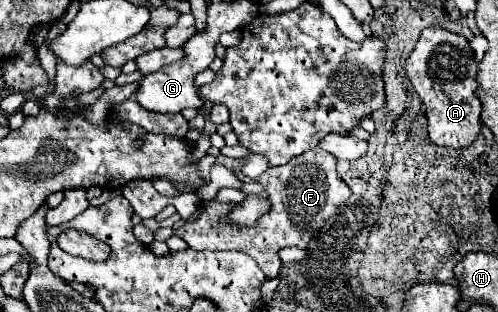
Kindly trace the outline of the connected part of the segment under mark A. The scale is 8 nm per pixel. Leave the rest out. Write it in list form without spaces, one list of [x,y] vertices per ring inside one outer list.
[[[440,26],[426,28],[416,42],[416,48],[412,50],[410,58],[406,60],[406,74],[422,102],[428,120],[430,140],[446,148],[470,146],[482,128],[482,106],[474,94],[474,90],[478,88],[476,62],[468,40],[460,34],[442,30]]]

